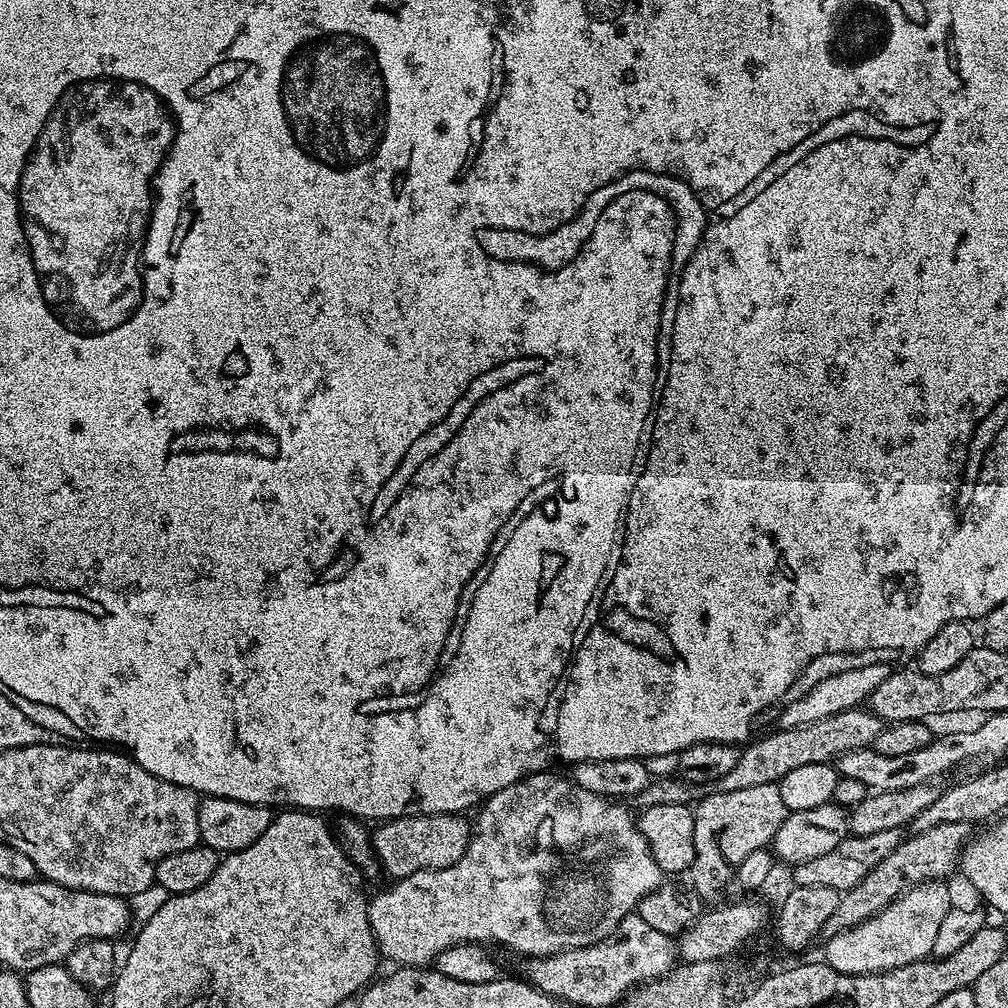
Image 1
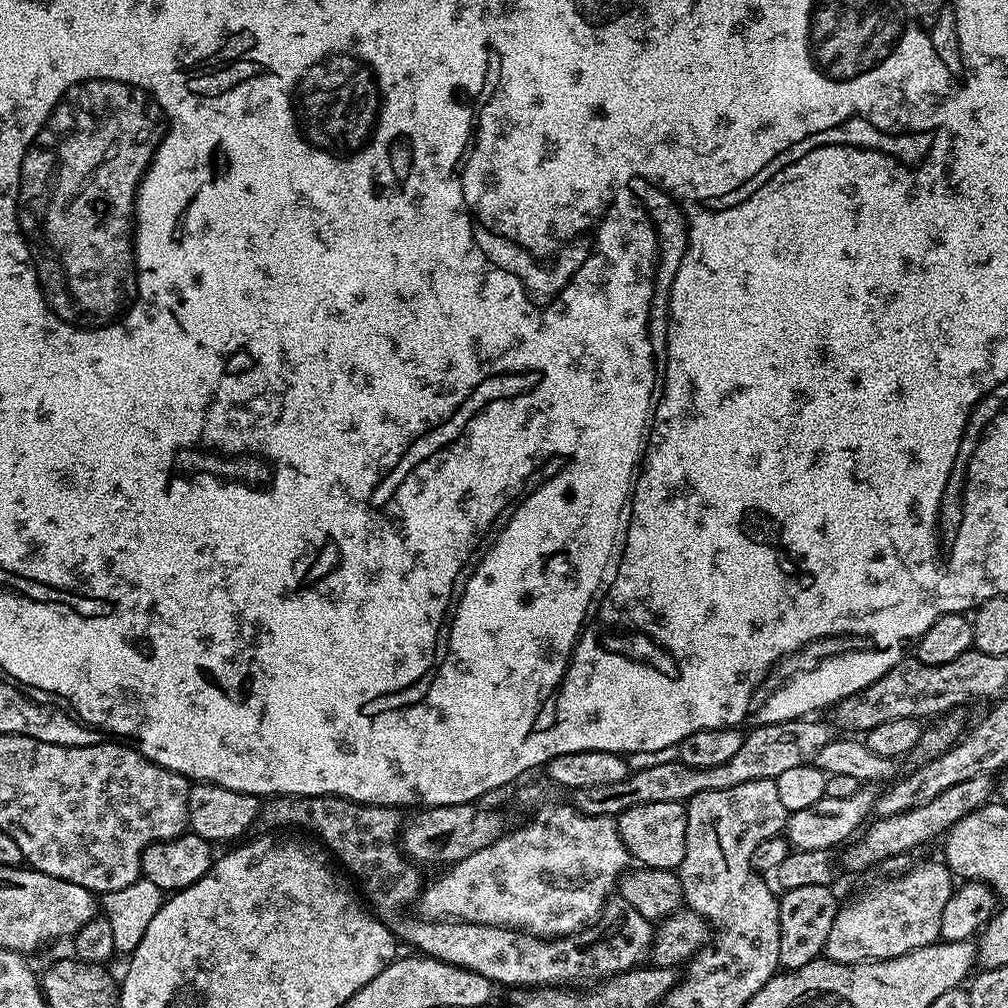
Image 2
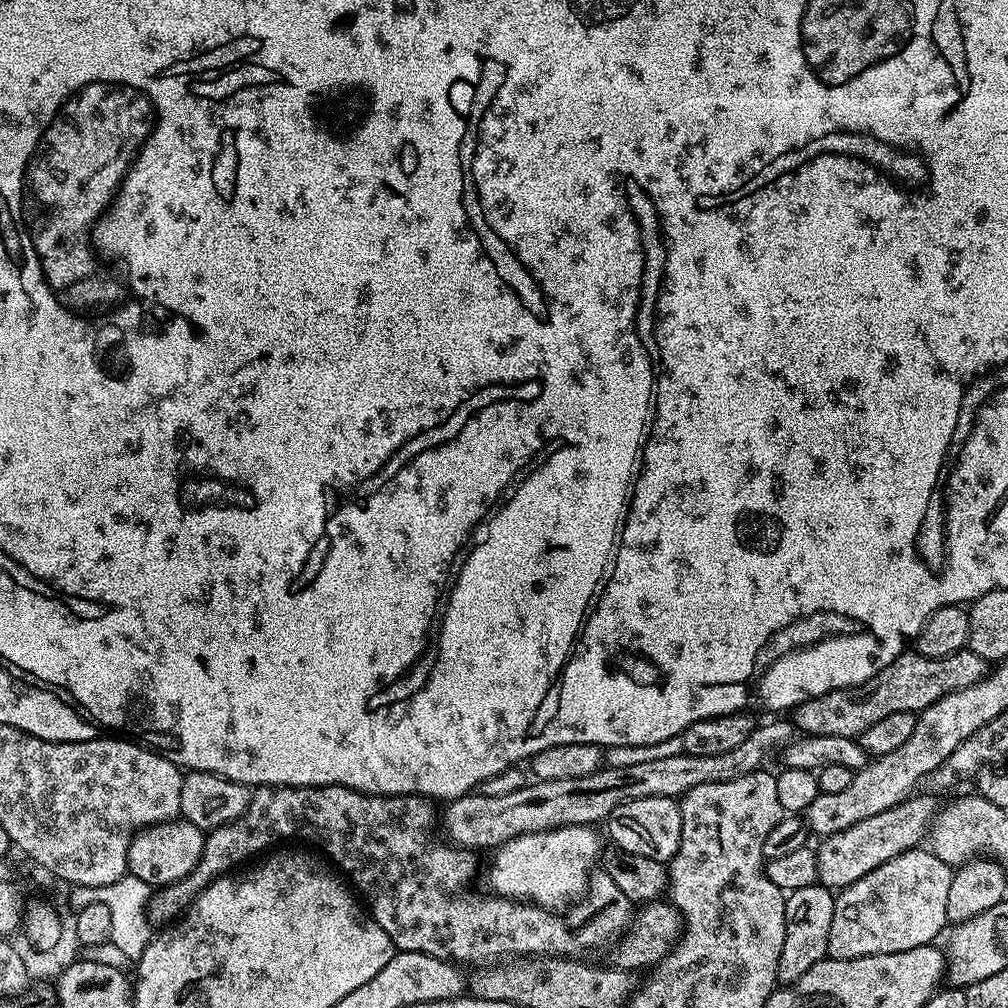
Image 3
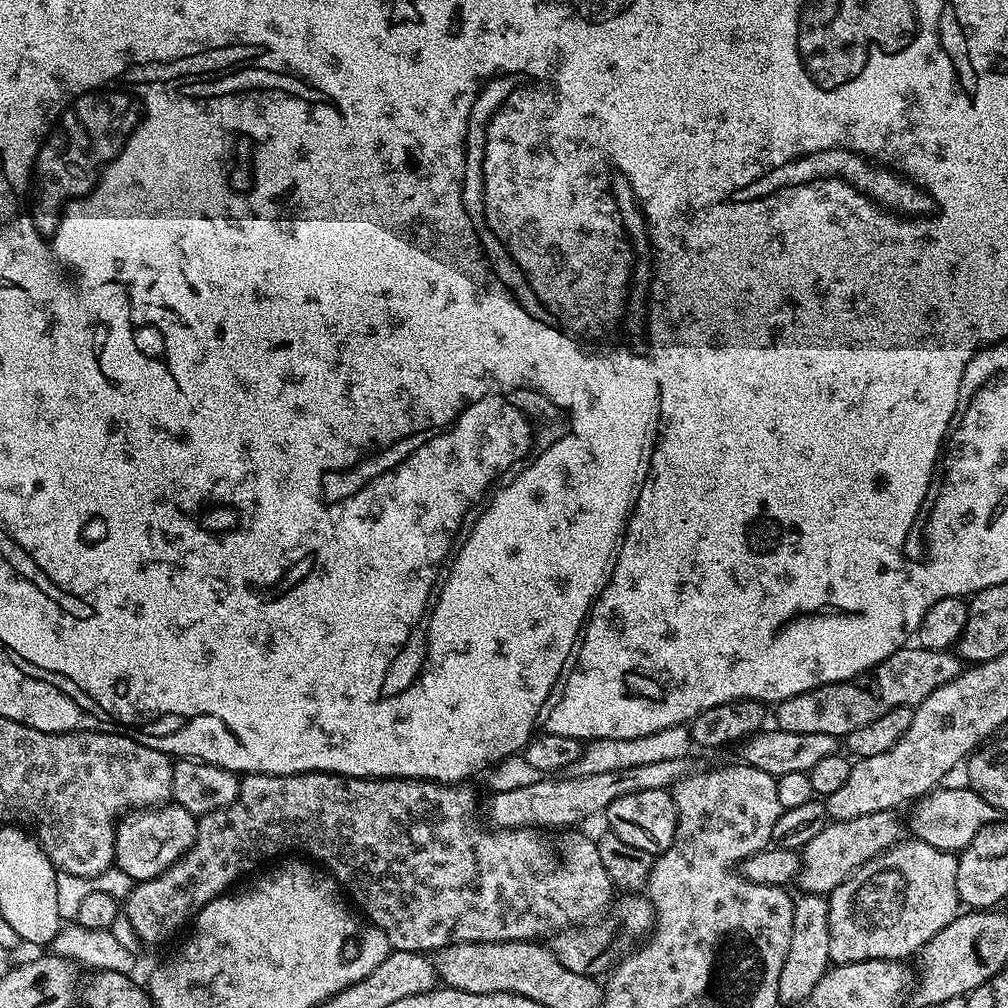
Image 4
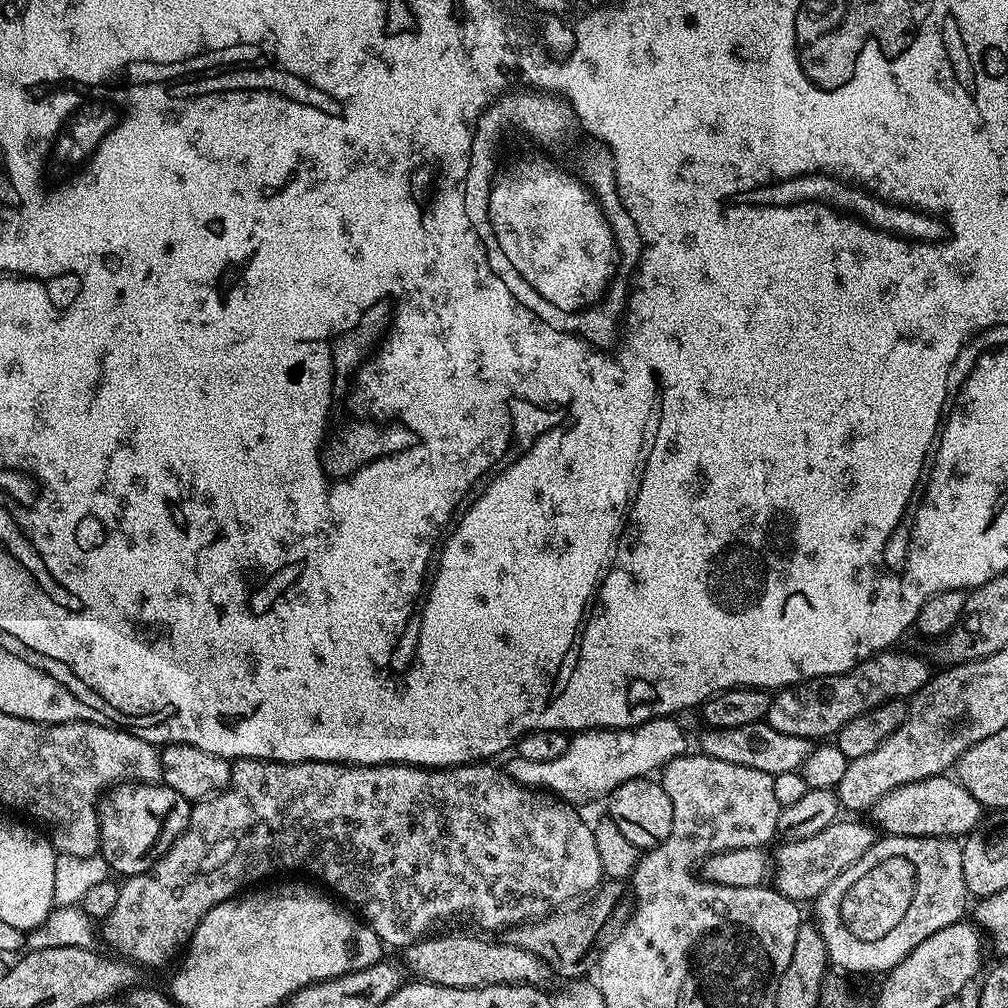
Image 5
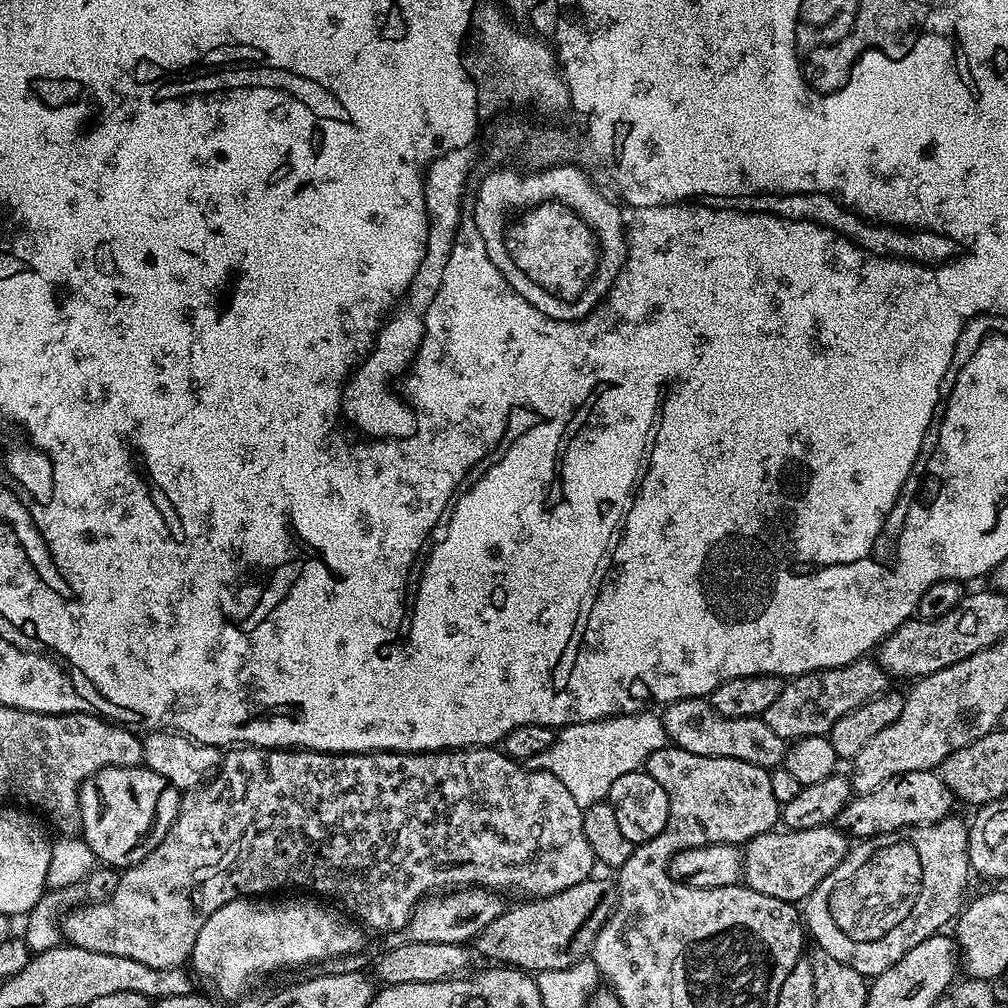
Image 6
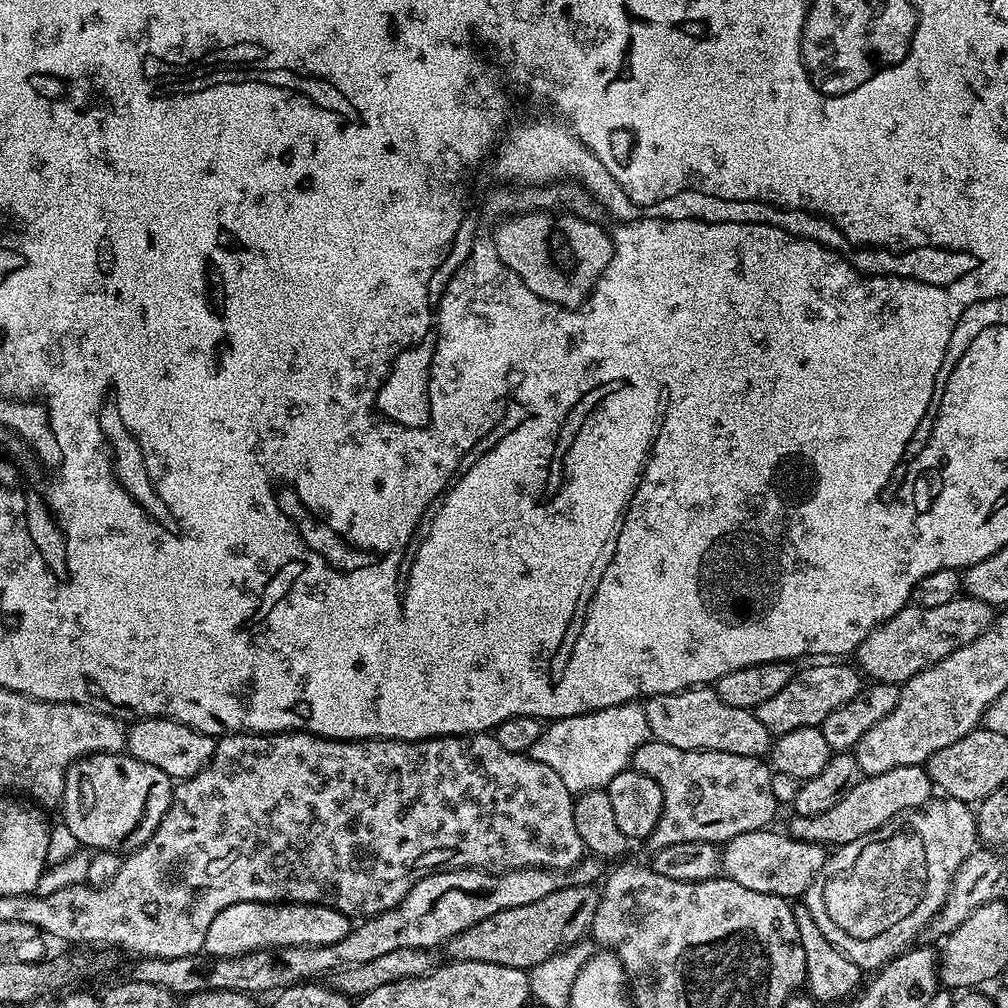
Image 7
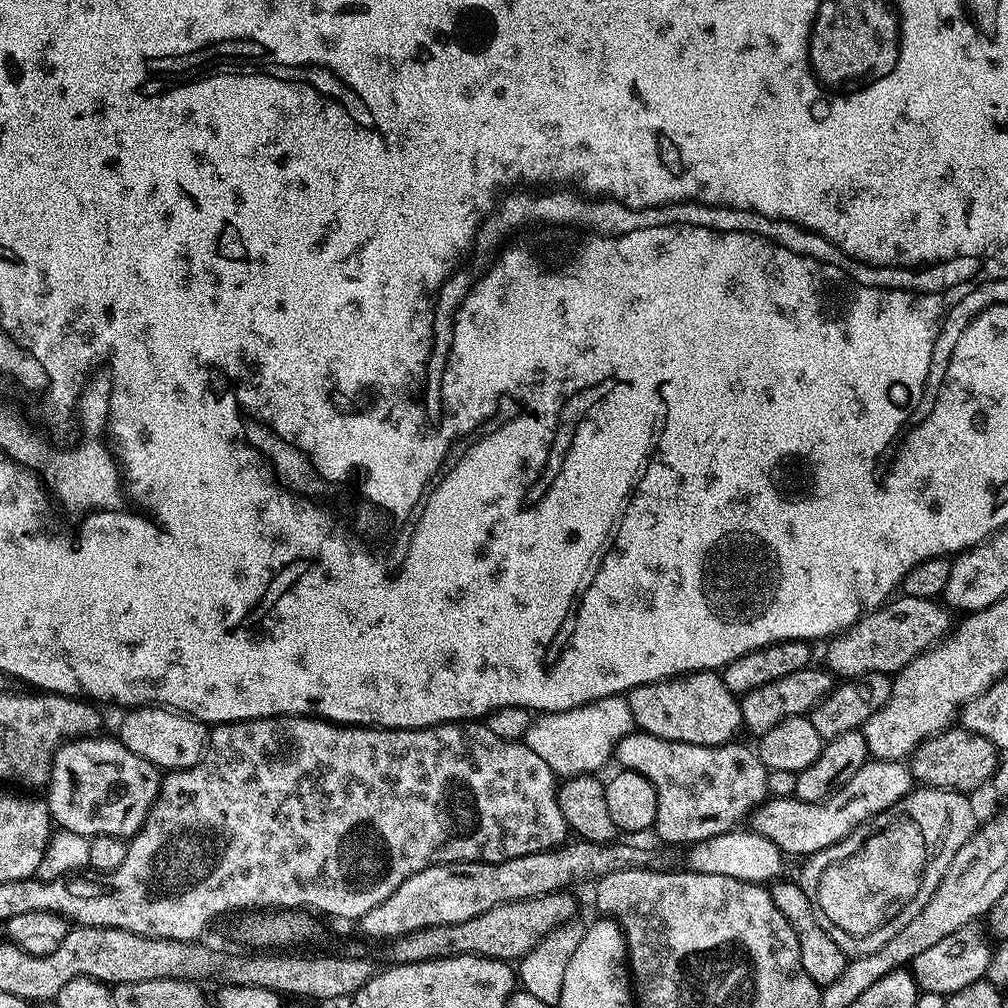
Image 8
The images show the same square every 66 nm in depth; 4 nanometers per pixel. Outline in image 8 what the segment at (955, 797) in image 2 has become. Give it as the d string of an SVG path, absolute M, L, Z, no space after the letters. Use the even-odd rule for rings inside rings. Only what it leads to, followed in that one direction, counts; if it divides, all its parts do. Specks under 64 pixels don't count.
M733 830L723 832L714 838L695 841L688 852L687 867L702 874L722 874L726 878L741 880L747 884L771 885L785 875L784 860L786 853L777 844L770 842L754 830Z

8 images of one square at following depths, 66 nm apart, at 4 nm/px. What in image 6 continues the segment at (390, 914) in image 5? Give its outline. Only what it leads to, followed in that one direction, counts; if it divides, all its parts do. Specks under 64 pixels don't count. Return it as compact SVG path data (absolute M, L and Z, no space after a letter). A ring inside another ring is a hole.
M236 746L224 752L224 761L220 763L220 769L207 784L185 791L181 795L180 813L170 826L166 838L162 838L159 846L150 854L146 854L142 862L120 872L118 890L114 890L114 894L110 894L106 902L101 904L88 902L85 903L85 908L73 907L63 917L62 936L73 948L134 958L134 962L146 962L146 966L155 968L178 968L191 961L194 942L198 942L198 933L201 932L202 926L206 926L206 918L210 918L214 910L226 906L226 902L231 900L260 898L265 894L275 893L272 892L275 888L307 890L333 901L340 900L336 901L339 907L357 921L363 922L369 929L372 927L380 932L399 933L407 926L416 905L425 896L437 890L457 890L475 886L496 894L521 892L521 897L539 898L558 894L578 882L589 879L593 875L592 867L597 867L598 861L590 850L590 842L586 842L586 830L582 830L583 821L584 809L578 802L574 802L574 795L566 790L566 786L554 774L543 772L541 769L527 768L521 761L512 759L507 752L496 746L454 748L447 752L309 752L306 748Z

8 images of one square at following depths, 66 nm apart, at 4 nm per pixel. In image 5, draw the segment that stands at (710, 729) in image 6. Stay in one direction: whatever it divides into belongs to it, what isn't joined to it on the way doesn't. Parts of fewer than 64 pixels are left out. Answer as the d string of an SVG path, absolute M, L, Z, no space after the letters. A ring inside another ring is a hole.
M761 722L750 726L704 730L700 736L699 751L722 762L734 762L734 766L750 766L774 777L799 770L806 758L810 758L813 747L811 740L798 738L795 734L782 734L767 722Z

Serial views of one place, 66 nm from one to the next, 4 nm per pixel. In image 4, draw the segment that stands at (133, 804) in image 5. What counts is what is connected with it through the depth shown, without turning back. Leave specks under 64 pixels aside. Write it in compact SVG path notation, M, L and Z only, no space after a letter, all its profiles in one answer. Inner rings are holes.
M169 802L163 806L147 810L132 810L120 817L116 825L115 867L121 868L135 882L158 878L175 860L180 859L194 841L196 841L197 817L190 814L181 804Z

